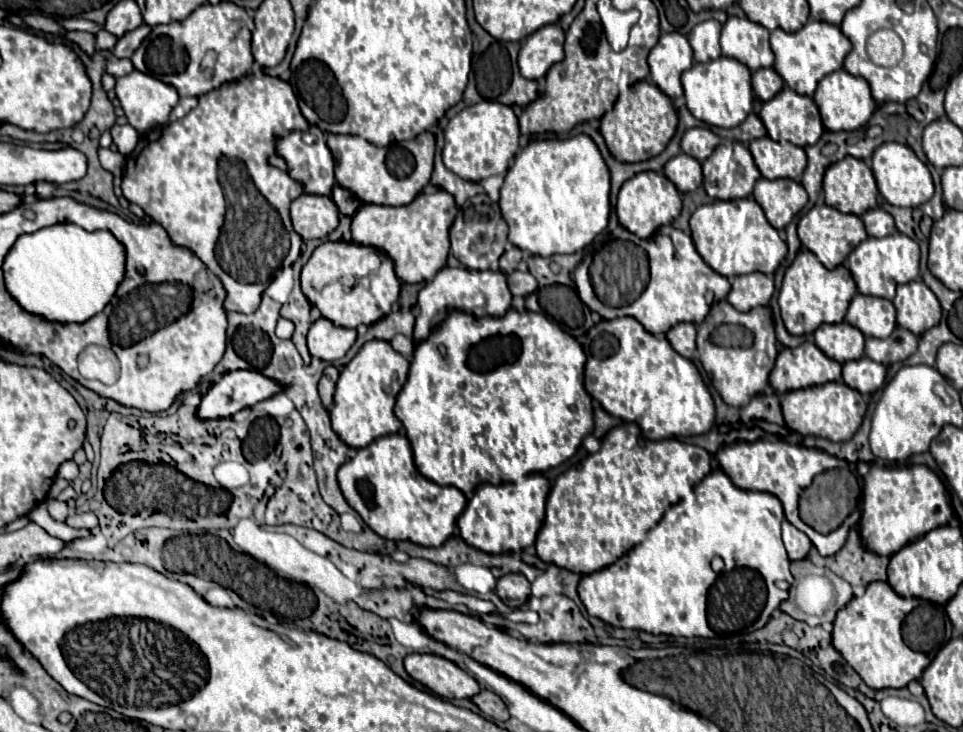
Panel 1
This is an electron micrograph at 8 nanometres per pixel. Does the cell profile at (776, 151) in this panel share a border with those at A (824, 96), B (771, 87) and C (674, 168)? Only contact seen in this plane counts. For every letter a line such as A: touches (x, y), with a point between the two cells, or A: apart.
A: apart
B: apart
C: apart

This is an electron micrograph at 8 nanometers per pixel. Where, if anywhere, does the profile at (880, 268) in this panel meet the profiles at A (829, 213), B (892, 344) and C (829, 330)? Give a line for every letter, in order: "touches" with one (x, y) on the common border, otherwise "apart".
A: touches (855, 247)
B: apart
C: apart

